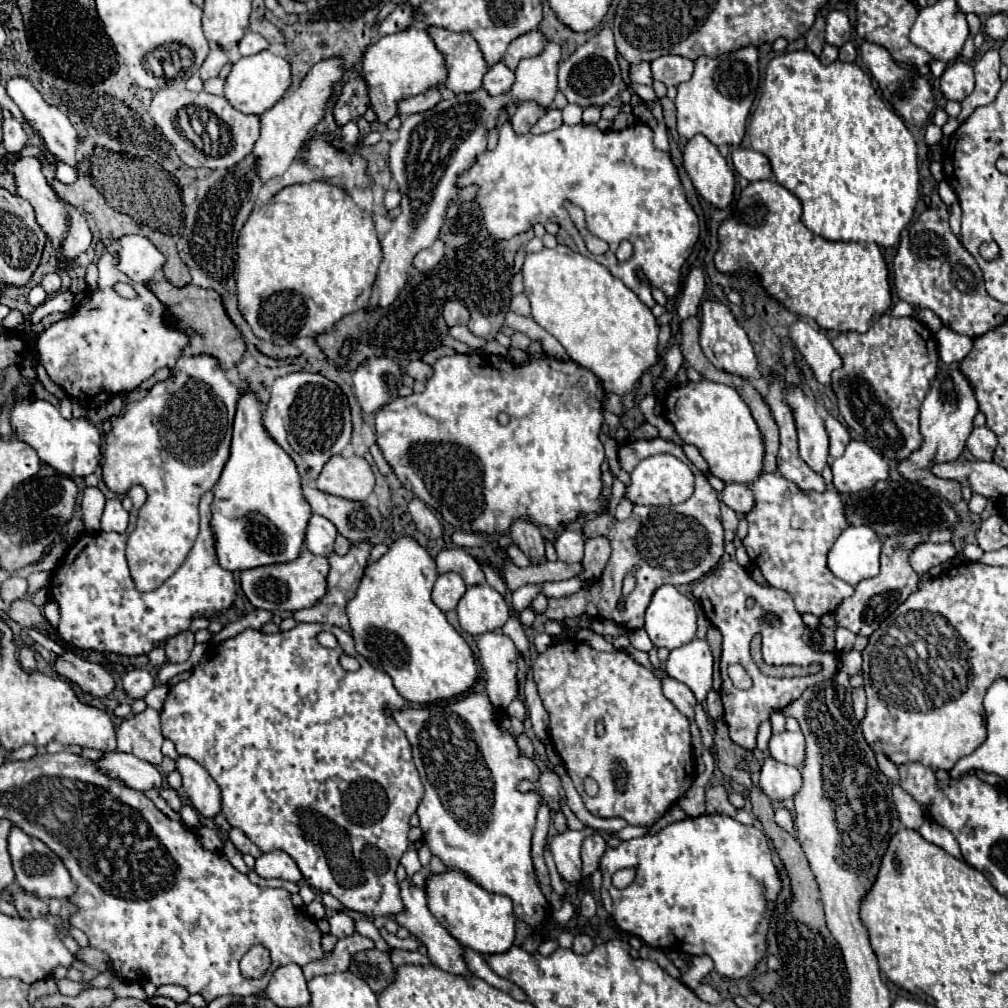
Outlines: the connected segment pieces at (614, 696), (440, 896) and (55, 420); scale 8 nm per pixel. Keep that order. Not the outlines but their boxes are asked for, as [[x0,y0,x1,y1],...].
[[533,641,695,827],[427,869,515,953],[11,399,101,479]]

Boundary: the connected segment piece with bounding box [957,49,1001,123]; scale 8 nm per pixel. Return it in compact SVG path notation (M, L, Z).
M987 51L975 65L975 91L963 99L961 103L961 113L957 117L959 123L963 123L977 107L983 107L983 105L989 105L999 89L1001 89L1001 79L999 79L999 67L1001 67L1001 61L999 61L999 53L997 51Z

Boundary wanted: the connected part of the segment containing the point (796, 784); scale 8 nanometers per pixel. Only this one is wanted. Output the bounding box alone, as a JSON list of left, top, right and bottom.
[759,757,803,801]

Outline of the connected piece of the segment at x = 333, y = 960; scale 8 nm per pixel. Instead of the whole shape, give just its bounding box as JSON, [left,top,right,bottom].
[308,935,375,971]

